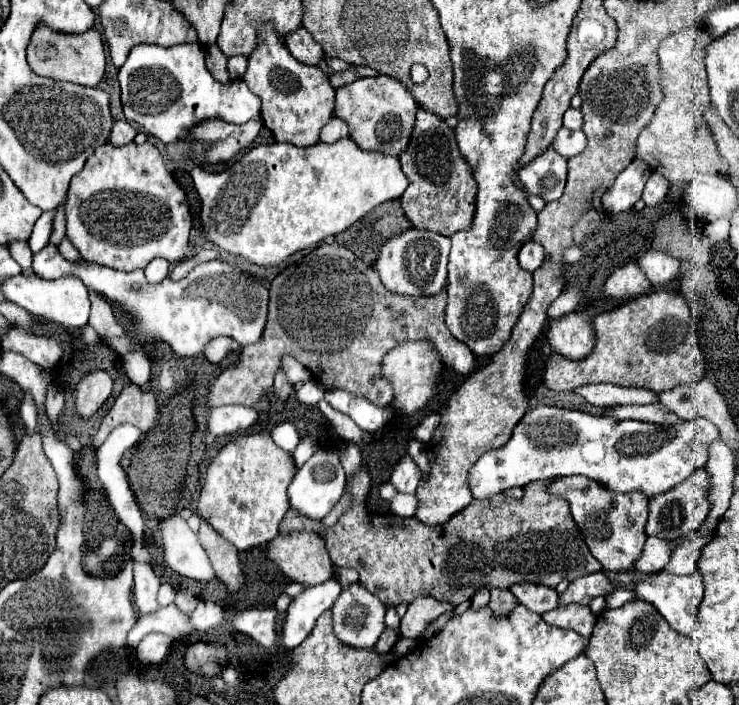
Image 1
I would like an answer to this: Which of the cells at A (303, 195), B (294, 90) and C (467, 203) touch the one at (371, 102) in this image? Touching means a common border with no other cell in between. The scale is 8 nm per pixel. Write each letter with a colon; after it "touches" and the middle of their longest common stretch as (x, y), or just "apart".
A: touches (371, 151)
B: touches (334, 102)
C: touches (411, 133)

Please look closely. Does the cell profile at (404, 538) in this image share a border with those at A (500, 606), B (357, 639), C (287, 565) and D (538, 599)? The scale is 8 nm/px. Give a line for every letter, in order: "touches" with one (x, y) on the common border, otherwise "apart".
A: touches (499, 588)
B: touches (372, 594)
C: touches (316, 534)
D: touches (533, 583)

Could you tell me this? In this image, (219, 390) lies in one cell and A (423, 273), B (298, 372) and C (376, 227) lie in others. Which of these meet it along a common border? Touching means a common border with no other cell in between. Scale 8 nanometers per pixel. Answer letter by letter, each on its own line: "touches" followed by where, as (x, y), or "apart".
A: touches (402, 294)
B: touches (297, 361)
C: touches (354, 253)

